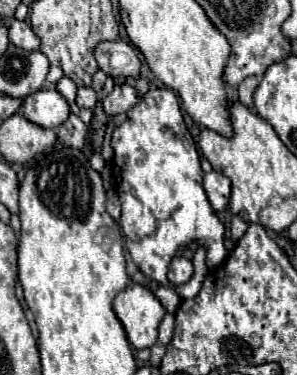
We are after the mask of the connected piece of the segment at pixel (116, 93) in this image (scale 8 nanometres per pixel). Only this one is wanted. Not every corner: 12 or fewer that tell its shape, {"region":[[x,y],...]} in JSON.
{"region":[[128,84],[114,86],[102,100],[108,116],[128,112],[138,102]]}

